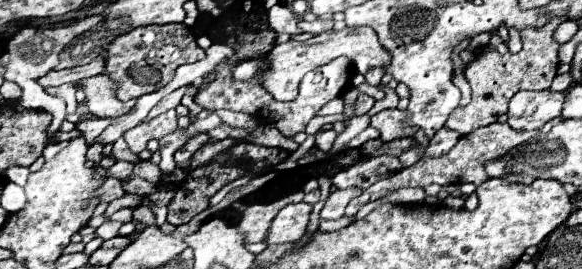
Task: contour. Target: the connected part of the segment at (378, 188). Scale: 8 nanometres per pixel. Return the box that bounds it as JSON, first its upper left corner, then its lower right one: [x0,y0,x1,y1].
[345,117,563,215]

